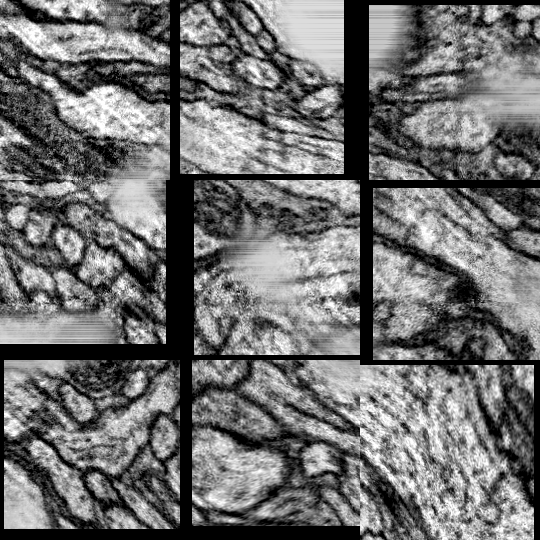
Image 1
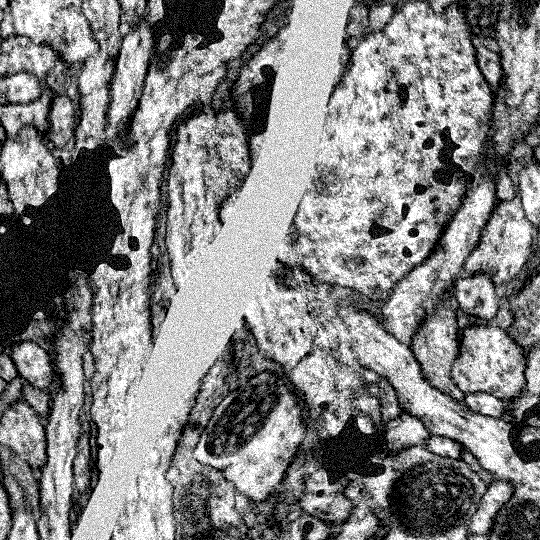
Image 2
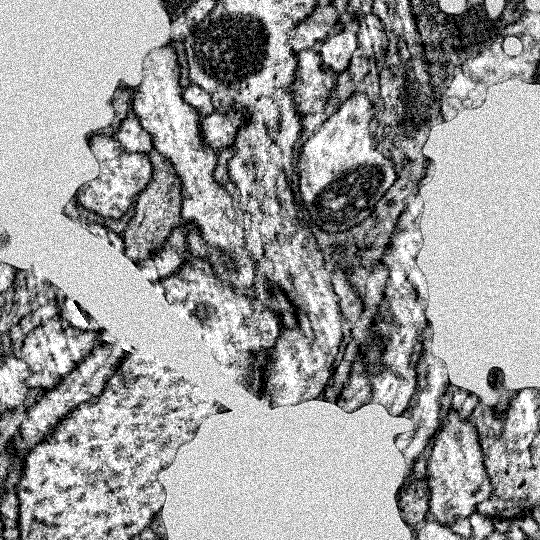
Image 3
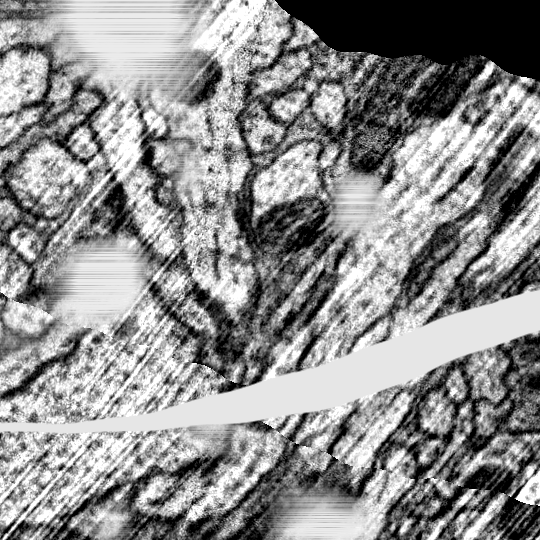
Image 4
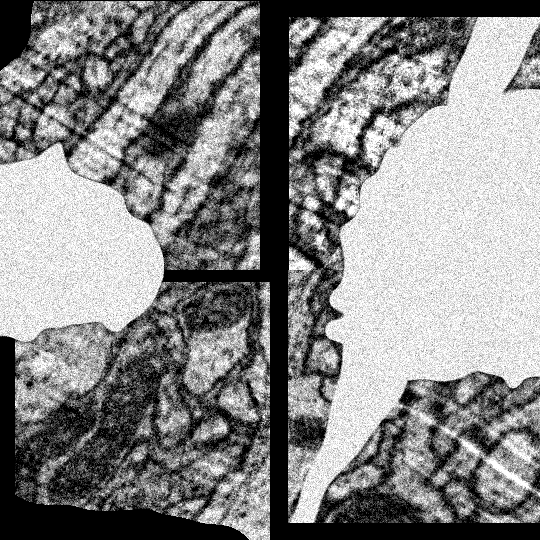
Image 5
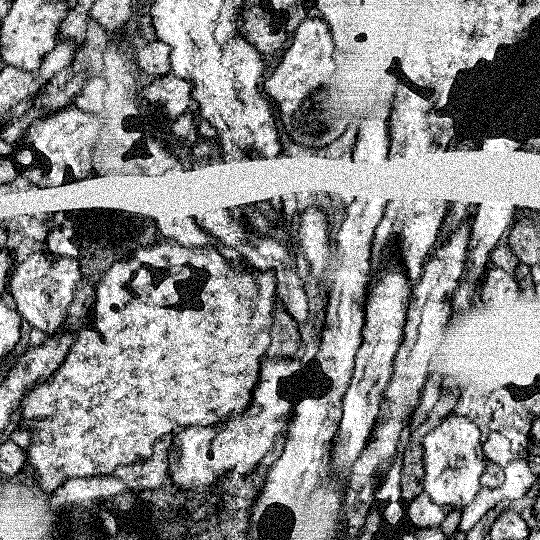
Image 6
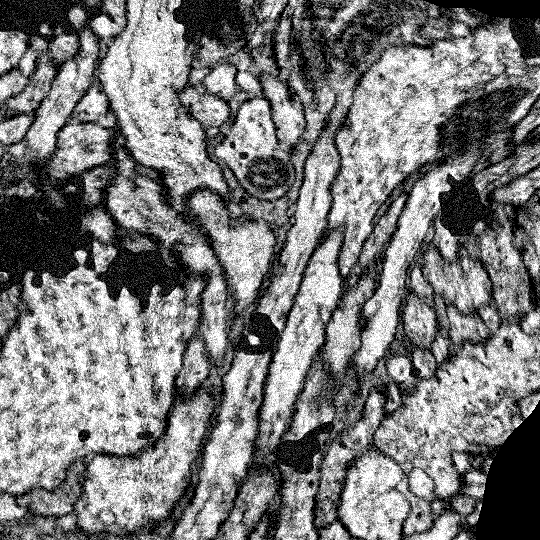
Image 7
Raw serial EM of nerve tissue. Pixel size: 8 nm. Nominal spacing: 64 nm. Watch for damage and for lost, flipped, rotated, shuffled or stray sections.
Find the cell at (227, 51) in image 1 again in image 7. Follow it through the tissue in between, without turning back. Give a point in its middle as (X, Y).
(425, 292)

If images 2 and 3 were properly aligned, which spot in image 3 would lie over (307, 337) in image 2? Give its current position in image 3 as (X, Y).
(272, 249)

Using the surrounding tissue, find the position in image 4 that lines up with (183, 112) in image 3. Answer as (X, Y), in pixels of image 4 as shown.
(134, 128)

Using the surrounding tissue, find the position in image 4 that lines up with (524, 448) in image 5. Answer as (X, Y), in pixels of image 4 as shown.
(16, 97)

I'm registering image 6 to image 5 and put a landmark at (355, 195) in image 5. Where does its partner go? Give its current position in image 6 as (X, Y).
(248, 310)

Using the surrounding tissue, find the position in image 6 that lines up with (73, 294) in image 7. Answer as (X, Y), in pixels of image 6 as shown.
(153, 298)

